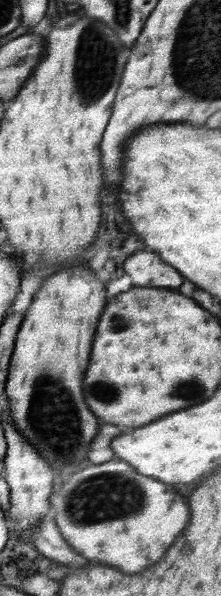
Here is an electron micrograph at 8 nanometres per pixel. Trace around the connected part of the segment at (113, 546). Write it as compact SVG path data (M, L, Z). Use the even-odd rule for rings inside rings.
M118 458L96 466L90 464L74 473L56 493L50 495L50 508L56 511L57 525L66 542L78 554L90 563L118 566L118 570L126 570L126 574L142 572L144 568L156 564L182 534L190 518L188 502L170 484L138 474L134 466Z

